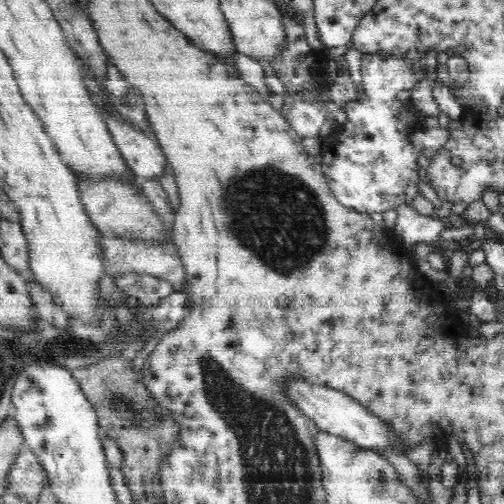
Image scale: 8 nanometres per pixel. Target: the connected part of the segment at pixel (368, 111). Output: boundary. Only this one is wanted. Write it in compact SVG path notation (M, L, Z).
M384 53L365 54L360 63L362 82L362 94L356 100L348 101L344 104L347 121L339 131L331 132L322 140L322 161L321 168L328 181L328 186L332 194L349 209L357 210L361 213L371 214L372 212L386 212L394 209L394 206L402 204L411 205L416 196L420 196L418 182L418 158L422 155L422 145L412 141L411 132L417 128L424 128L423 122L414 122L411 128L404 128L400 117L397 116L402 107L413 110L410 96L416 86L425 78L425 74L420 73L420 69L412 69L408 62L396 61L396 57L384 57Z

